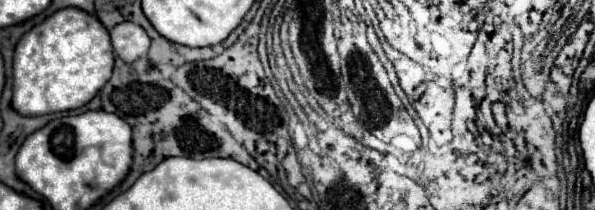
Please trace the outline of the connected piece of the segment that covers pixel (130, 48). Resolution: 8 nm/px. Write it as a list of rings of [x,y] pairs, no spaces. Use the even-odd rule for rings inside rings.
[[[119,23],[109,33],[115,55],[121,57],[125,63],[133,63],[135,59],[147,55],[151,39],[137,23]]]

